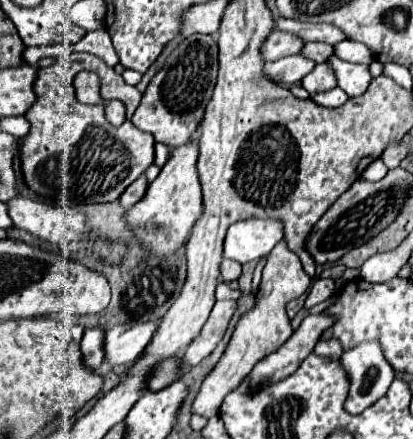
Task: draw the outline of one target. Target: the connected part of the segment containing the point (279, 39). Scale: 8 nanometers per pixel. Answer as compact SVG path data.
M274 29L272 35L266 39L266 43L262 47L262 53L264 53L264 59L266 61L276 61L280 57L300 53L304 45L306 45L306 41L300 39L298 35L288 33L288 31L276 31Z

